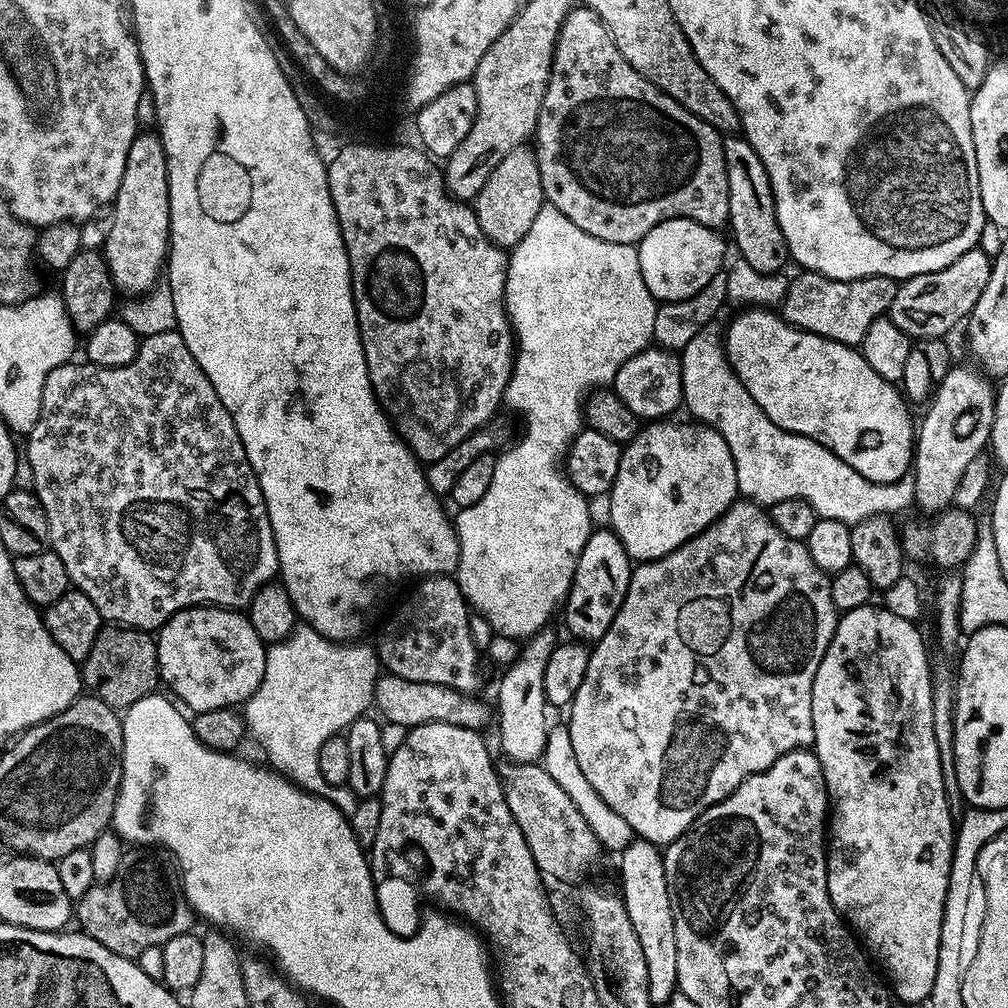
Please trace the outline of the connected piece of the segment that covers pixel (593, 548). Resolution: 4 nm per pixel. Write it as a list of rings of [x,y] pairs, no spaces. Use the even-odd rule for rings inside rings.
[[[603,527],[593,530],[586,546],[582,546],[568,599],[562,605],[564,620],[569,630],[576,635],[573,637],[580,642],[595,642],[602,638],[602,634],[606,634],[606,630],[610,630],[610,622],[614,622],[614,614],[618,614],[626,598],[632,577],[634,562],[626,554],[622,542],[611,527]]]

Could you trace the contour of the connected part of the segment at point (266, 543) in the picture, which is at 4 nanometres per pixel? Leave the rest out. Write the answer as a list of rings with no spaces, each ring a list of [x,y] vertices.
[[[179,331],[163,332],[162,334],[150,334],[143,337],[140,341],[140,349],[134,358],[134,362],[130,362],[126,366],[118,366],[117,368],[103,368],[97,364],[87,362],[69,362],[58,366],[46,378],[46,386],[42,390],[42,410],[40,411],[40,421],[34,426],[32,432],[27,433],[28,440],[28,468],[32,471],[31,487],[36,493],[36,497],[42,502],[42,506],[46,510],[46,522],[48,523],[48,543],[51,551],[58,554],[58,558],[62,558],[62,562],[66,566],[66,574],[69,581],[74,585],[75,591],[86,594],[86,598],[90,598],[90,602],[94,602],[94,606],[99,610],[101,617],[105,621],[111,622],[116,626],[126,628],[138,628],[141,630],[159,630],[160,627],[167,622],[171,616],[193,606],[219,606],[222,608],[231,608],[233,610],[243,609],[254,598],[254,594],[262,587],[263,584],[271,584],[277,579],[280,563],[278,562],[278,554],[276,553],[276,543],[274,542],[274,534],[270,526],[270,518],[266,510],[266,502],[264,495],[260,489],[260,483],[256,477],[256,472],[250,466],[250,462],[246,458],[246,450],[242,446],[242,438],[238,438],[238,430],[234,426],[234,422],[230,418],[230,414],[226,410],[226,406],[222,406],[222,402],[218,398],[218,394],[214,390],[214,386],[210,382],[210,378],[206,378],[206,374],[202,370],[202,366],[198,366],[198,362],[194,362],[194,354],[190,354],[190,346],[186,346],[186,342],[181,338]]]

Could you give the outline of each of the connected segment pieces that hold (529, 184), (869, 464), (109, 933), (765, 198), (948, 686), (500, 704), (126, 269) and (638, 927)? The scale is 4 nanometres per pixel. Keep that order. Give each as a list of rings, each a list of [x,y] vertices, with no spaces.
[[[523,144],[510,150],[494,168],[472,202],[472,209],[488,240],[503,248],[513,248],[526,236],[545,202],[536,153],[529,145]]]
[[[748,306],[737,312],[740,313],[729,322],[728,328],[726,324],[724,352],[734,374],[738,374],[742,386],[750,390],[750,398],[758,402],[770,422],[826,446],[842,458],[846,466],[854,466],[862,478],[870,478],[870,482],[898,482],[909,475],[914,464],[917,429],[908,413],[906,397],[893,381],[874,371],[870,362],[866,362],[864,355],[851,344],[803,332],[788,323],[783,315],[759,306]]]
[[[136,846],[125,851],[122,864],[110,882],[94,883],[74,904],[79,927],[114,954],[138,958],[150,946],[163,946],[178,934],[193,931],[194,913],[180,885],[180,873],[167,851]]]
[[[740,134],[729,135],[724,140],[724,157],[730,190],[727,227],[732,228],[732,240],[740,251],[739,259],[750,262],[750,266],[754,266],[754,270],[762,270],[762,274],[779,273],[780,267],[789,263],[790,257],[786,238],[782,238],[782,226],[778,226],[778,214],[766,166],[762,166],[762,158],[758,158],[754,146],[750,146],[750,142]]]
[[[944,570],[936,580],[936,597],[932,608],[936,611],[936,653],[932,656],[932,717],[934,738],[938,742],[939,766],[942,770],[943,790],[946,792],[948,809],[954,820],[961,819],[966,810],[966,801],[958,786],[957,768],[954,762],[954,724],[956,722],[956,677],[960,656],[964,652],[966,633],[960,625],[960,607],[963,596],[963,574],[960,570]]]
[[[545,626],[540,629],[539,632],[534,633],[534,635],[527,637],[523,641],[522,647],[519,649],[517,654],[517,658],[513,661],[512,664],[507,665],[503,669],[504,672],[500,676],[500,685],[496,688],[496,708],[494,704],[494,712],[500,715],[500,748],[505,752],[507,759],[509,761],[515,762],[517,764],[530,764],[536,761],[539,761],[541,757],[544,755],[544,747],[546,746],[546,738],[548,737],[548,730],[550,727],[550,719],[548,720],[548,716],[544,713],[544,708],[546,709],[546,701],[544,699],[544,675],[546,674],[546,662],[550,662],[550,654],[554,654],[554,650],[556,649],[556,645],[558,643],[558,637],[555,636],[554,633],[551,632],[551,627]]]
[[[141,131],[130,142],[130,154],[126,154],[126,170],[122,170],[122,182],[111,205],[112,221],[104,236],[102,251],[104,261],[112,275],[112,283],[121,293],[129,292],[135,298],[157,287],[166,268],[170,232],[170,190],[166,150],[155,131]]]
[[[633,838],[619,853],[620,888],[624,897],[630,926],[642,942],[642,955],[646,958],[646,982],[653,1005],[663,1006],[678,992],[678,938],[674,938],[674,910],[666,886],[664,858],[661,849],[649,840]]]

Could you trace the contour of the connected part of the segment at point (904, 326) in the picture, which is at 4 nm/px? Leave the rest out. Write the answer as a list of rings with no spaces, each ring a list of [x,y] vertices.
[[[977,246],[966,250],[962,258],[954,258],[950,266],[942,266],[942,270],[934,270],[930,274],[918,274],[908,280],[899,281],[894,302],[886,313],[889,320],[898,326],[906,335],[917,340],[922,338],[944,338],[951,328],[965,323],[972,315],[974,294],[986,290],[986,282],[990,282],[992,260]]]

